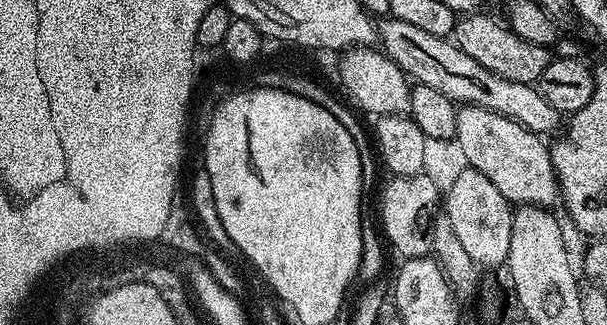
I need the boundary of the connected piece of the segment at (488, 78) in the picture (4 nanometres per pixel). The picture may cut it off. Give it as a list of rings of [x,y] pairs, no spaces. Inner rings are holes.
[[[386,16],[378,22],[377,41],[382,52],[390,57],[401,71],[406,73],[412,82],[433,87],[433,91],[441,91],[450,101],[460,106],[476,105],[485,107],[497,115],[505,115],[531,133],[548,135],[561,125],[560,113],[543,98],[535,85],[513,83],[509,79],[501,79],[501,75],[493,75],[477,59],[469,59],[465,51],[461,51],[454,40],[437,35],[428,35],[409,23],[401,23],[401,19]]]

